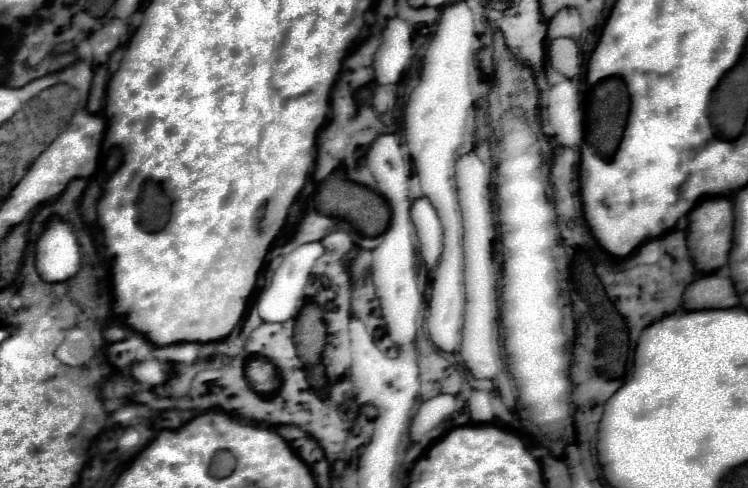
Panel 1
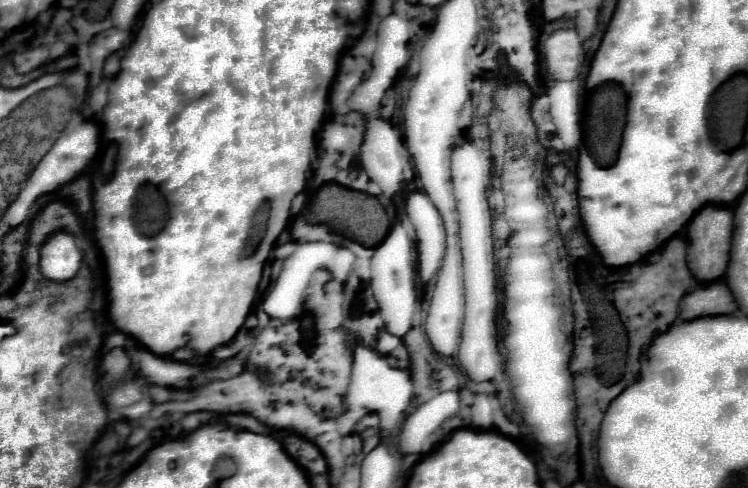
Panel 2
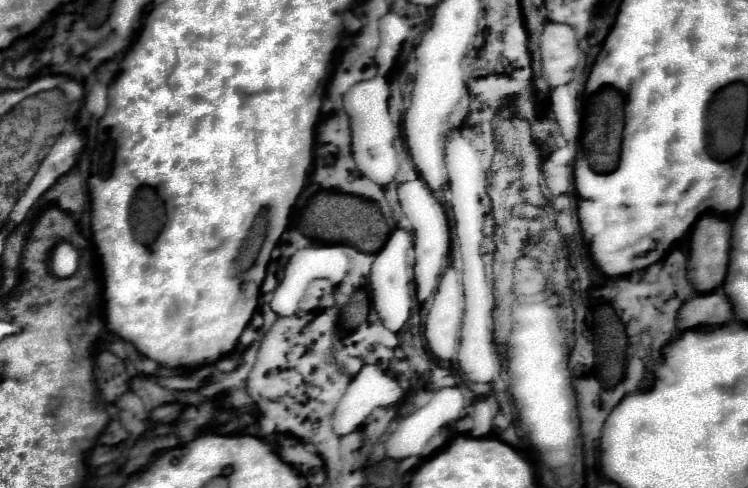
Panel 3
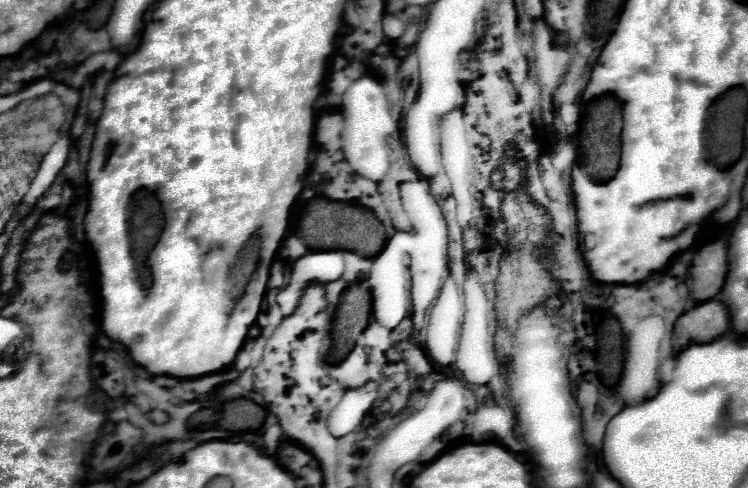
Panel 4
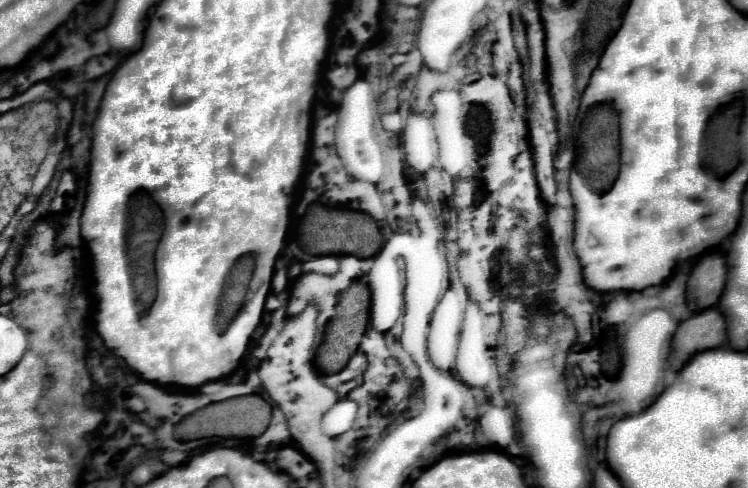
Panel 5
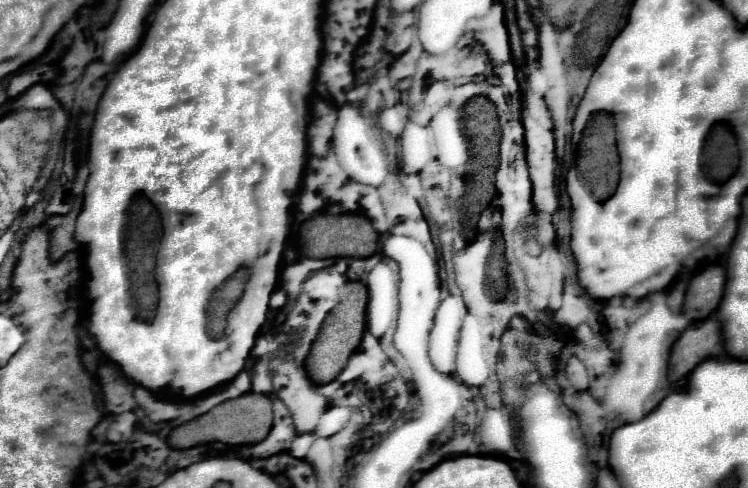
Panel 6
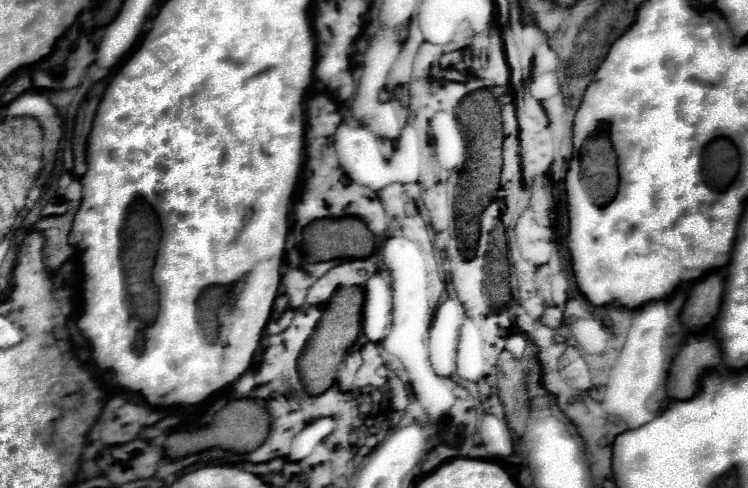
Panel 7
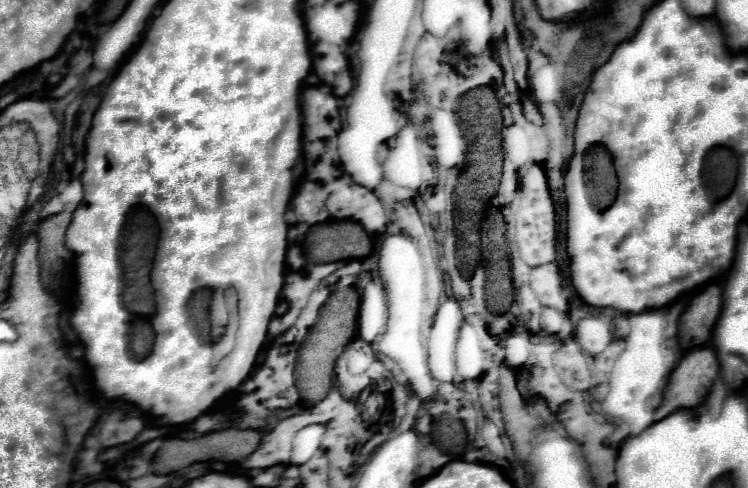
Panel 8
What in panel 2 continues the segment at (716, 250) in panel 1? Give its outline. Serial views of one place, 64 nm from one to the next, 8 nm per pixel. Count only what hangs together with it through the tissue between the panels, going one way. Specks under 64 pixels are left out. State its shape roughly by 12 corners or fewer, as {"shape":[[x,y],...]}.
{"shape":[[704,206],[688,224],[688,266],[700,282],[728,264],[732,208]]}

